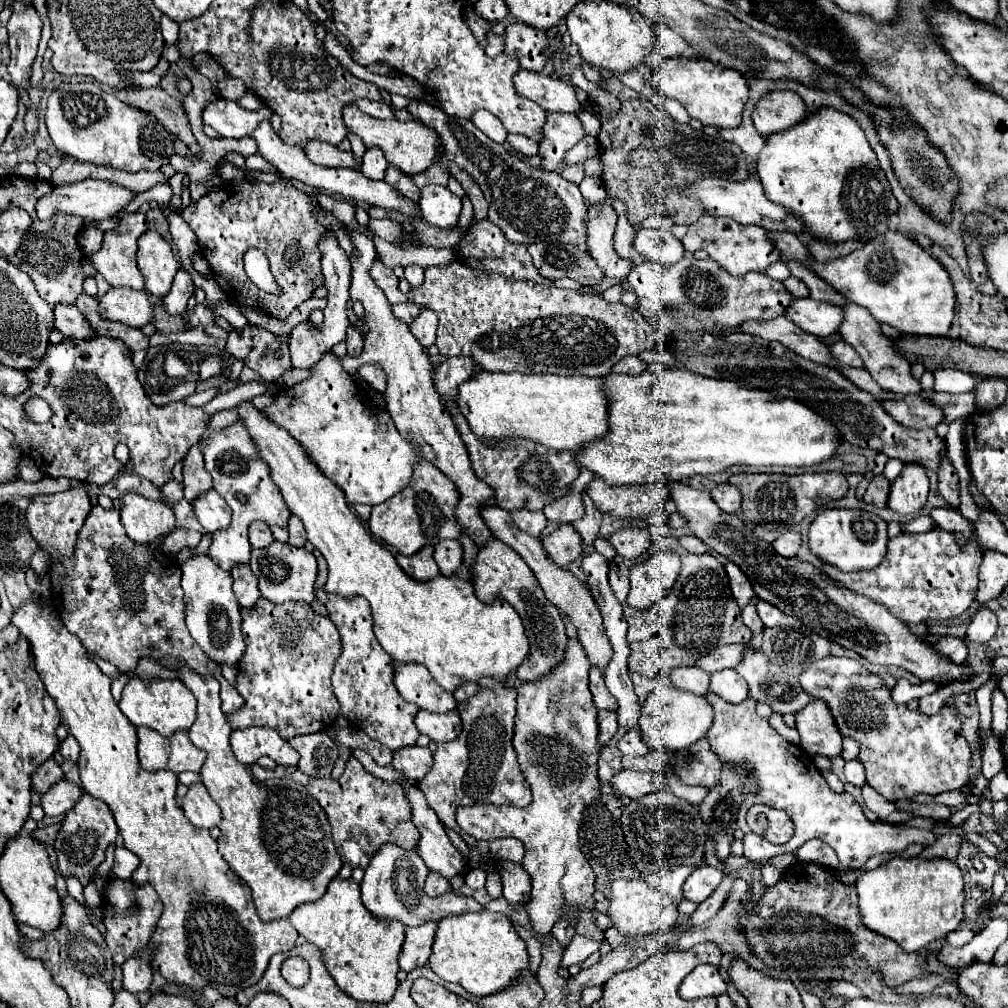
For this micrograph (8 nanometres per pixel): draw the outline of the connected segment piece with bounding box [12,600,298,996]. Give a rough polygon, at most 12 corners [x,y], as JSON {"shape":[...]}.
{"shape":[[52,606],[12,624],[164,904],[152,970],[236,996],[298,932],[148,772],[110,678]]}

